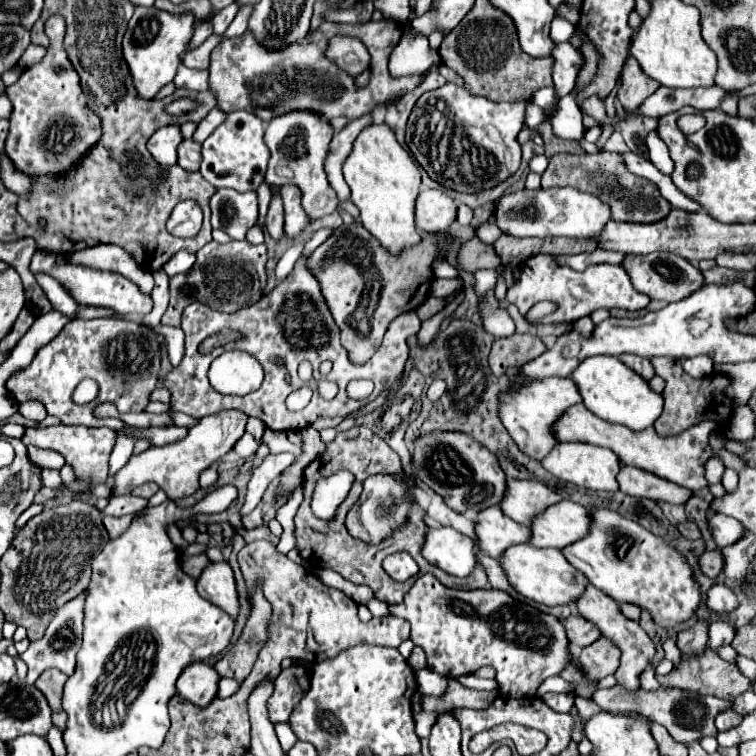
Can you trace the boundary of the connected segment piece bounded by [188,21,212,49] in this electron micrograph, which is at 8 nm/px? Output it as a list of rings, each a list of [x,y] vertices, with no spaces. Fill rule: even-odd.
[[[204,21],[204,23],[200,23],[198,27],[196,27],[196,31],[194,31],[194,37],[190,39],[190,43],[188,43],[188,49],[194,49],[194,47],[198,47],[204,39],[208,39],[212,35],[212,25],[208,23],[208,21]]]

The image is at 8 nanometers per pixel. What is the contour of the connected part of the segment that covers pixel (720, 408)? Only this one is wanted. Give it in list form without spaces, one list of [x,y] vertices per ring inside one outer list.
[[[654,357],[650,359],[656,375],[660,375],[666,381],[666,389],[664,389],[664,413],[660,415],[660,419],[654,423],[654,429],[658,435],[678,435],[686,429],[690,429],[690,425],[698,425],[702,421],[714,421],[716,423],[716,431],[724,433],[728,429],[730,417],[734,413],[734,401],[732,397],[726,393],[730,379],[722,373],[712,373],[706,377],[690,377],[688,373],[684,373],[682,365],[678,359],[672,357]]]

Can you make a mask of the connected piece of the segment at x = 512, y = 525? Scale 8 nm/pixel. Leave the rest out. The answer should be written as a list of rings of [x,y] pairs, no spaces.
[[[490,507],[478,513],[476,535],[480,539],[482,551],[498,559],[510,545],[528,543],[530,527],[524,527],[502,513],[500,507]]]

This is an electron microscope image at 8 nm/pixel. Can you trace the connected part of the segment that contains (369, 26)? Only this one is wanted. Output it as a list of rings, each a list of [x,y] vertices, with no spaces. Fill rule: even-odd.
[[[368,21],[368,23],[356,23],[356,25],[336,25],[326,23],[314,31],[310,39],[304,39],[298,45],[290,45],[282,51],[268,51],[262,45],[256,43],[252,33],[244,33],[240,37],[224,39],[218,43],[210,55],[210,91],[214,93],[218,101],[218,109],[224,113],[230,111],[250,111],[258,115],[262,121],[270,121],[272,117],[292,111],[292,109],[316,109],[326,119],[346,115],[348,119],[358,119],[366,113],[370,113],[378,103],[394,97],[396,93],[406,93],[414,89],[420,83],[422,75],[414,77],[400,77],[392,79],[388,75],[388,57],[396,43],[400,41],[402,27],[396,21]],[[344,33],[362,39],[362,43],[368,47],[372,61],[372,77],[368,87],[356,89],[354,79],[342,71],[338,71],[330,61],[324,57],[326,41],[328,37]]]

